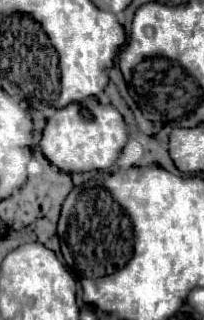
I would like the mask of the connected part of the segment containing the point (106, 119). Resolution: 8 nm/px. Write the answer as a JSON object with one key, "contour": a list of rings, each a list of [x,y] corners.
{"contour":[[[90,98],[82,104],[70,104],[62,110],[56,110],[44,128],[40,148],[44,156],[62,172],[88,172],[110,168],[126,140],[128,134],[122,114],[114,106],[102,106],[98,100]]]}

